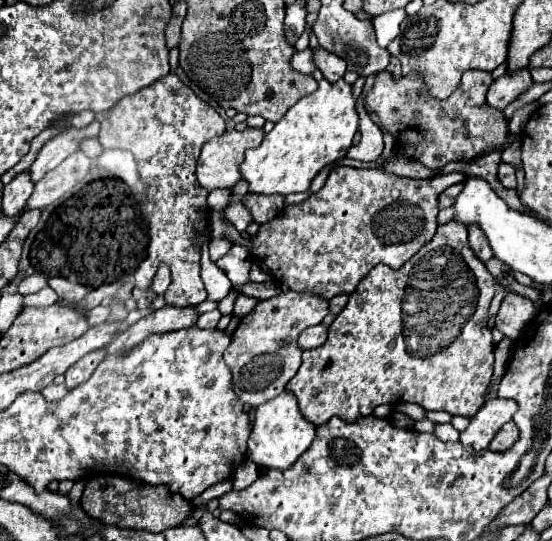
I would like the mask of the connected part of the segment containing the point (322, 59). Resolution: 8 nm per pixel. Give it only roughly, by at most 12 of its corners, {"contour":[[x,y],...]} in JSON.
{"contour":[[325,48],[313,52],[315,66],[329,82],[343,78],[345,60]]}

